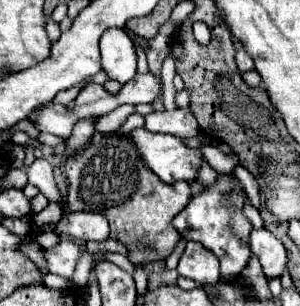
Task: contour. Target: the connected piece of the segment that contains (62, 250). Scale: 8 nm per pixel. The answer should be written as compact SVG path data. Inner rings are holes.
M62 240L54 248L44 250L46 272L58 274L58 276L64 276L64 278L72 278L78 256L80 256L80 248L74 242Z

